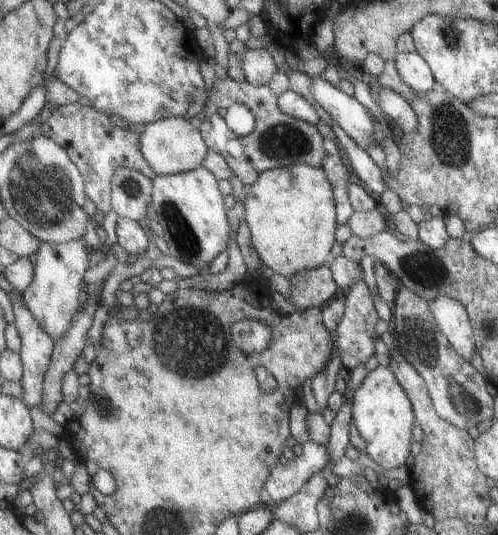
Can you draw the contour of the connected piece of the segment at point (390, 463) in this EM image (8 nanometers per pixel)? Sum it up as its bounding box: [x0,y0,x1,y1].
[351,365,415,470]

